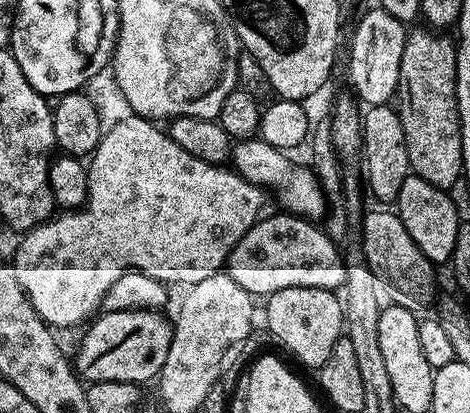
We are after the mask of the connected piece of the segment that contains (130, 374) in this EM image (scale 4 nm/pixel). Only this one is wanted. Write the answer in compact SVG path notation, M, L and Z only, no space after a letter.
M130 309L129 311L103 311L86 326L87 334L79 341L79 350L73 353L73 368L84 382L116 381L117 383L133 383L139 385L143 381L154 382L158 378L161 367L165 363L165 355L169 355L172 322L163 318L162 312L154 309Z

